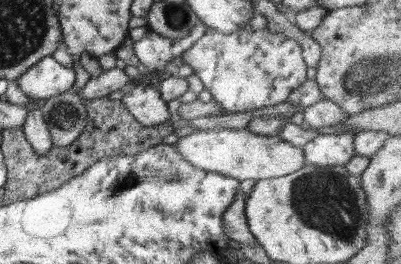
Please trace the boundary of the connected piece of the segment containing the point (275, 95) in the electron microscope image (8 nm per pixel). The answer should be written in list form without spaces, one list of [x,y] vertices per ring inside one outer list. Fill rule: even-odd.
[[[244,23],[236,32],[221,33],[207,27],[203,36],[181,54],[195,75],[204,83],[204,89],[230,113],[252,111],[284,103],[291,92],[306,81],[306,61],[303,59],[302,38],[287,37],[284,33],[271,33],[268,29],[254,31]]]

